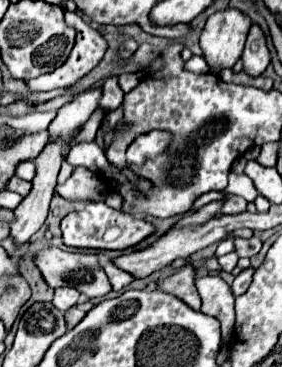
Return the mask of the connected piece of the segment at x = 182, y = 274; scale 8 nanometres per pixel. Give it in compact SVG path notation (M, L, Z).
M187 259L185 267L165 279L157 279L151 283L153 289L159 289L163 293L169 293L173 297L179 297L183 303L187 303L191 309L201 309L201 299L197 295L195 289L195 281L193 281L193 267Z

